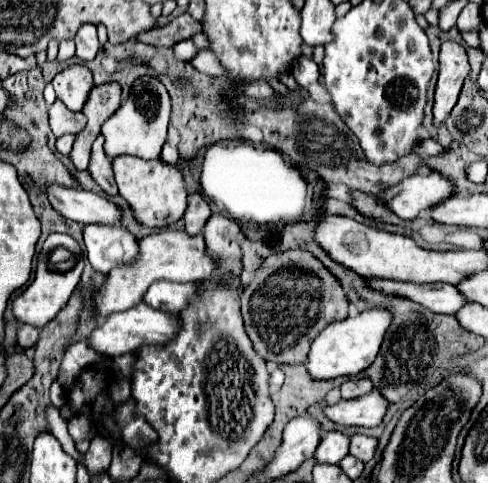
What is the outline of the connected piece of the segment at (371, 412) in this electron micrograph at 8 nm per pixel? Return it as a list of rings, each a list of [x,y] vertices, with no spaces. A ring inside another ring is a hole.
[[[370,391],[356,399],[342,399],[326,409],[326,415],[340,425],[378,427],[388,411],[390,403],[380,391]]]

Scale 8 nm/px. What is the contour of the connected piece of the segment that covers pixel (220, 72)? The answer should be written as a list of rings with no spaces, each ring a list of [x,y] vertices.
[[[198,49],[198,55],[190,63],[200,73],[206,73],[210,77],[224,77],[224,69],[220,67],[218,59],[212,55],[210,49]]]

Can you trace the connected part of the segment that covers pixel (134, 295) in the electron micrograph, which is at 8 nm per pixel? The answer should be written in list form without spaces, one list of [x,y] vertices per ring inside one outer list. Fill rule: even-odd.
[[[160,231],[140,239],[140,263],[132,267],[116,267],[112,275],[106,279],[102,289],[94,295],[96,311],[100,317],[108,317],[114,311],[124,311],[138,305],[144,299],[144,293],[154,281],[166,279],[176,283],[200,281],[212,275],[218,269],[218,261],[206,249],[206,241],[202,235],[188,235],[186,231]]]

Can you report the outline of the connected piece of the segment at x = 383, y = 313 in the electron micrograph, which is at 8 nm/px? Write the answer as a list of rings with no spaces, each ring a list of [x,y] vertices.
[[[374,305],[374,307],[358,313],[356,317],[348,317],[344,321],[330,323],[312,343],[308,363],[306,363],[310,375],[316,379],[334,379],[340,375],[356,375],[356,373],[364,371],[366,367],[370,367],[380,351],[386,331],[392,325],[392,319],[394,319],[394,315],[388,307]]]

